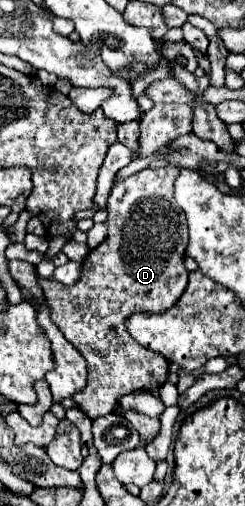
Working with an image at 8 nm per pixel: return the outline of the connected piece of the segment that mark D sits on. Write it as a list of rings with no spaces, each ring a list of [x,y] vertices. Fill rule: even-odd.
[[[161,166],[161,168],[145,168],[145,170],[141,170],[141,172],[137,172],[137,174],[129,176],[129,178],[115,180],[113,190],[111,190],[111,194],[109,194],[109,204],[107,204],[107,212],[109,212],[109,220],[107,220],[109,234],[107,234],[107,238],[103,240],[103,244],[99,244],[95,250],[91,250],[91,252],[87,254],[87,258],[83,260],[81,278],[79,278],[75,284],[65,286],[65,284],[59,284],[55,278],[49,280],[49,278],[41,278],[41,276],[37,274],[37,278],[39,278],[39,286],[41,286],[41,290],[43,290],[43,300],[45,300],[47,308],[49,308],[49,312],[51,312],[51,320],[53,320],[55,326],[61,330],[61,334],[65,336],[65,340],[71,342],[71,344],[73,344],[73,346],[83,354],[83,358],[87,360],[87,372],[89,372],[89,374],[87,374],[87,386],[85,386],[83,392],[75,394],[73,400],[77,402],[77,406],[79,406],[79,408],[81,408],[81,410],[91,418],[91,420],[93,420],[93,418],[99,418],[99,416],[107,416],[109,412],[113,412],[121,396],[131,394],[131,392],[135,392],[135,390],[157,390],[157,388],[161,388],[161,386],[165,384],[165,380],[167,380],[167,374],[169,374],[169,362],[167,362],[161,354],[151,352],[151,350],[139,346],[139,344],[129,336],[129,332],[127,332],[127,328],[125,328],[123,322],[125,322],[125,318],[127,318],[129,314],[133,314],[133,312],[141,312],[141,310],[163,312],[163,310],[171,308],[171,306],[179,300],[179,296],[185,292],[185,286],[187,286],[187,274],[189,274],[187,268],[185,268],[185,248],[187,248],[187,242],[189,242],[189,240],[187,240],[187,238],[189,238],[189,230],[187,230],[187,218],[185,218],[185,212],[177,206],[175,196],[173,196],[173,184],[175,184],[175,180],[177,180],[177,174],[179,174],[179,170],[177,170],[175,166]]]

